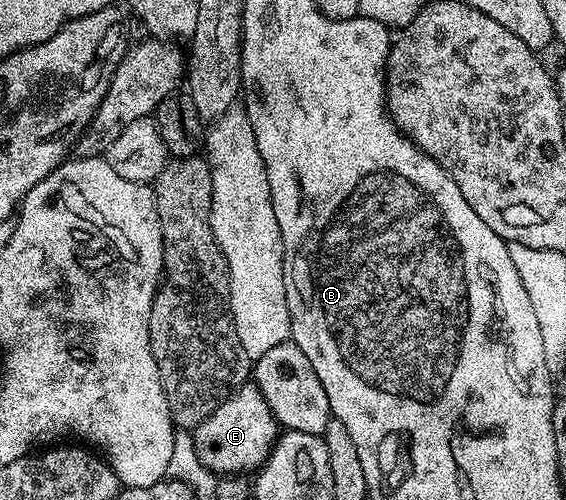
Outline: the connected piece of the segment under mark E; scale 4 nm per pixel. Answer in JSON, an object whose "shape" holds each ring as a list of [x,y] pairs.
{"shape":[[[246,381],[213,410],[211,417],[192,428],[192,432],[199,461],[220,477],[256,472],[277,441],[279,424],[257,384]]]}

